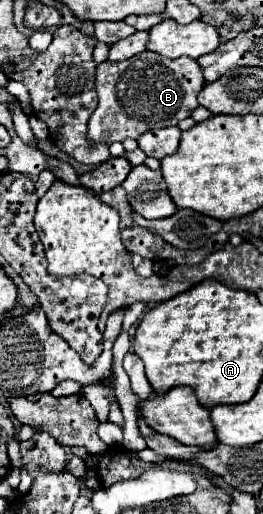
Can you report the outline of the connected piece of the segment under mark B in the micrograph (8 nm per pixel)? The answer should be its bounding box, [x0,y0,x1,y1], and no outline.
[88,52,204,144]

